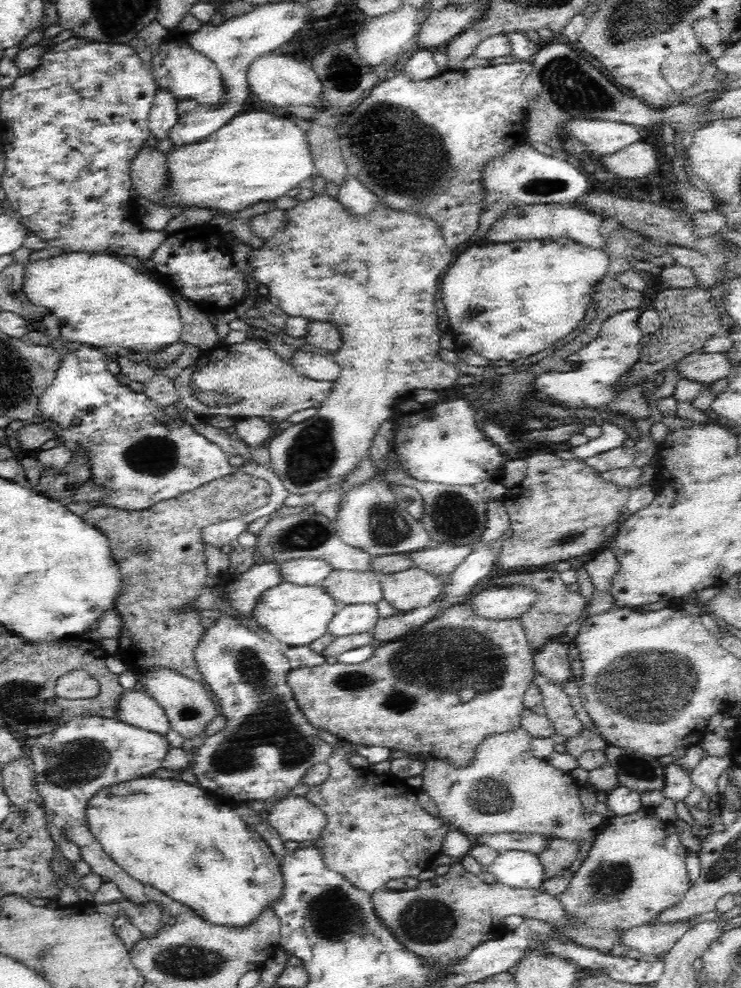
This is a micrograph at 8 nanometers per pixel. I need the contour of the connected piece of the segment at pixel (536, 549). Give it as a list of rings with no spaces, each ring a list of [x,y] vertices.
[[[534,454],[525,460],[526,478],[507,490],[502,501],[514,533],[504,540],[494,574],[544,566],[605,547],[604,530],[626,514],[630,490],[602,479],[584,461],[563,460],[556,454]]]

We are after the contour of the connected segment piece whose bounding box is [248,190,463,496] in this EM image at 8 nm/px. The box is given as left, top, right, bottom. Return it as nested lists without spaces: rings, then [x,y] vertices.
[[[326,191],[315,193],[309,200],[299,201],[294,208],[288,208],[283,214],[283,227],[272,233],[262,246],[253,249],[248,256],[248,266],[253,270],[253,276],[259,285],[268,288],[267,300],[274,306],[281,308],[287,316],[301,316],[309,321],[322,321],[333,324],[341,334],[342,346],[332,355],[341,368],[341,375],[338,380],[332,383],[329,395],[318,406],[318,412],[313,414],[303,423],[294,424],[286,428],[279,435],[276,435],[270,444],[268,444],[268,454],[270,455],[270,464],[274,473],[280,478],[289,494],[308,494],[308,492],[327,493],[331,488],[335,488],[342,482],[345,482],[356,468],[360,467],[370,455],[370,448],[374,442],[374,436],[380,430],[380,424],[388,420],[393,411],[397,410],[398,402],[408,396],[417,388],[426,388],[442,392],[446,388],[452,388],[457,385],[457,380],[462,376],[462,370],[458,363],[449,363],[443,361],[438,356],[441,349],[439,342],[442,338],[442,330],[438,328],[438,313],[434,307],[434,296],[439,288],[441,276],[446,269],[454,262],[457,255],[456,250],[452,250],[444,240],[440,224],[436,223],[430,215],[417,212],[399,211],[390,207],[377,198],[375,205],[366,213],[354,213],[346,209],[340,199],[328,196]]]

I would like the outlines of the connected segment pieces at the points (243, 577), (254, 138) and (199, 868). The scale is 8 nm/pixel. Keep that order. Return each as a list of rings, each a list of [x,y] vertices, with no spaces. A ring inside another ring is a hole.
[[[274,562],[254,564],[245,573],[232,577],[226,585],[226,597],[229,606],[238,612],[235,618],[244,620],[251,616],[262,592],[281,582],[279,564]]]
[[[248,112],[198,142],[177,144],[165,154],[167,181],[158,206],[218,208],[234,214],[258,202],[276,200],[314,174],[302,130],[270,112]]]
[[[137,776],[99,788],[86,803],[85,822],[103,851],[136,880],[154,886],[185,908],[194,909],[211,924],[250,924],[281,892],[278,857],[238,813],[228,804],[214,802],[208,794],[211,792],[175,777]],[[218,848],[226,848],[230,856],[224,856]]]

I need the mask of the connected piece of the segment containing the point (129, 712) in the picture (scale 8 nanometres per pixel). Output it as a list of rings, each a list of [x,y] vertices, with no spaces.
[[[140,689],[125,690],[118,697],[115,719],[148,732],[166,735],[171,730],[163,708]]]

